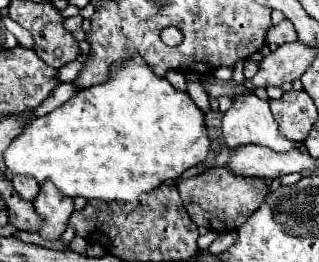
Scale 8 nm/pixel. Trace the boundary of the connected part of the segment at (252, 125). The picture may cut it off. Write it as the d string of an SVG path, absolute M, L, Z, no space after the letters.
M255 93L233 97L229 111L223 115L221 129L229 147L257 143L283 153L293 149L293 141L279 135L277 123L269 109L269 101L259 99Z

